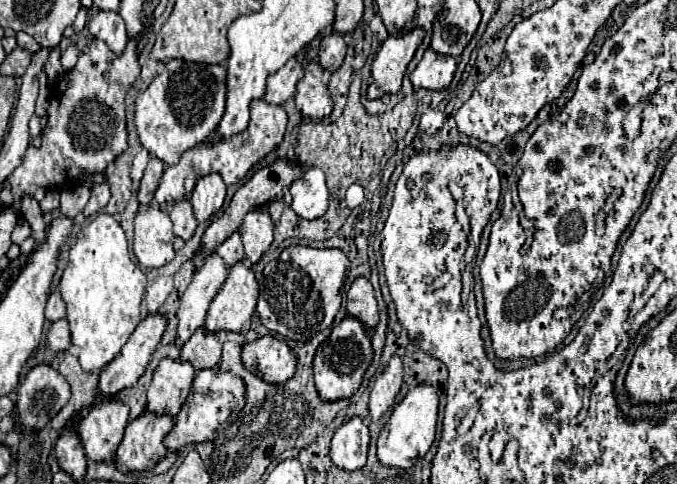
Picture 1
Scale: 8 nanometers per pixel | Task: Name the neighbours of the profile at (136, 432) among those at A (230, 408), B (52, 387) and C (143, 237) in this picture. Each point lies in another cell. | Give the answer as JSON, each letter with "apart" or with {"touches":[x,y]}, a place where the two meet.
{"A":{"touches":[167,434]},"B":"apart","C":"apart"}

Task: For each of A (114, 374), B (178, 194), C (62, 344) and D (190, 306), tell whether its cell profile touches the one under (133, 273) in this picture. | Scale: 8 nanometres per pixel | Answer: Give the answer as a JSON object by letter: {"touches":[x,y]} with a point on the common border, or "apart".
{"A":{"touches":[123,345]},"B":"apart","C":{"touches":[69,331]},"D":"apart"}

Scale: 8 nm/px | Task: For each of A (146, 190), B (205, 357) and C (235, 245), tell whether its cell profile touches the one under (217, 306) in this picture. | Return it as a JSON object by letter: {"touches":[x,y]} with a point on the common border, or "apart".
{"A":"apart","B":{"touches":[211,332]},"C":{"touches":[237,262]}}

